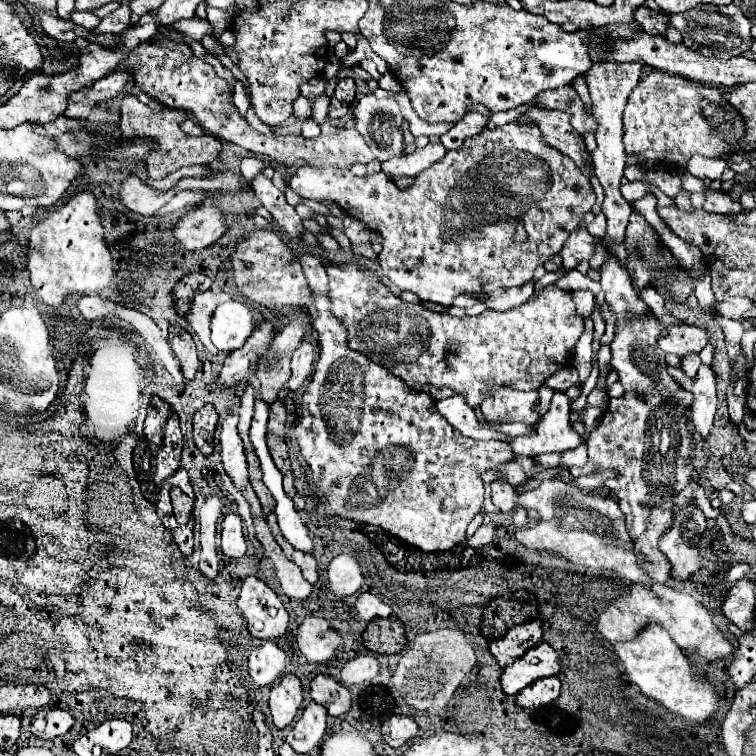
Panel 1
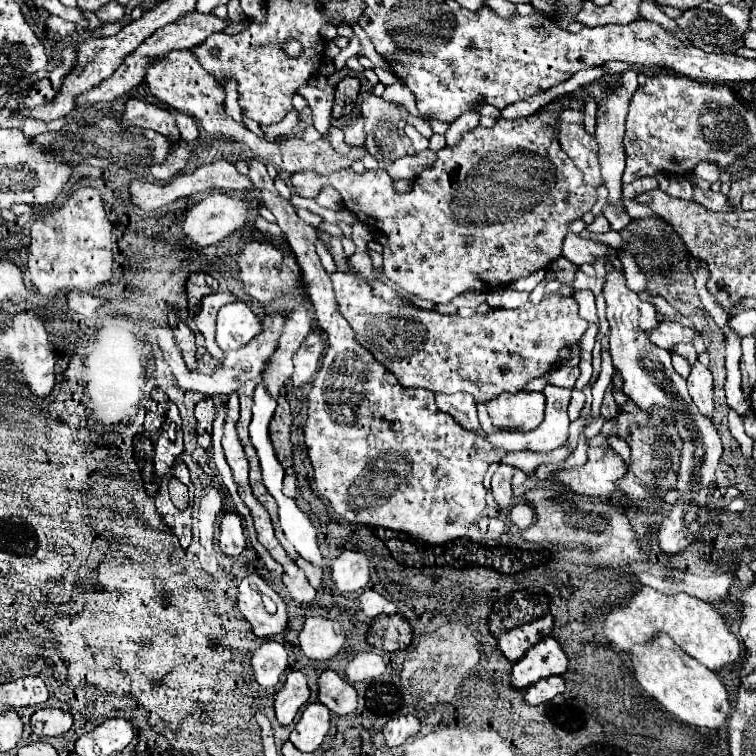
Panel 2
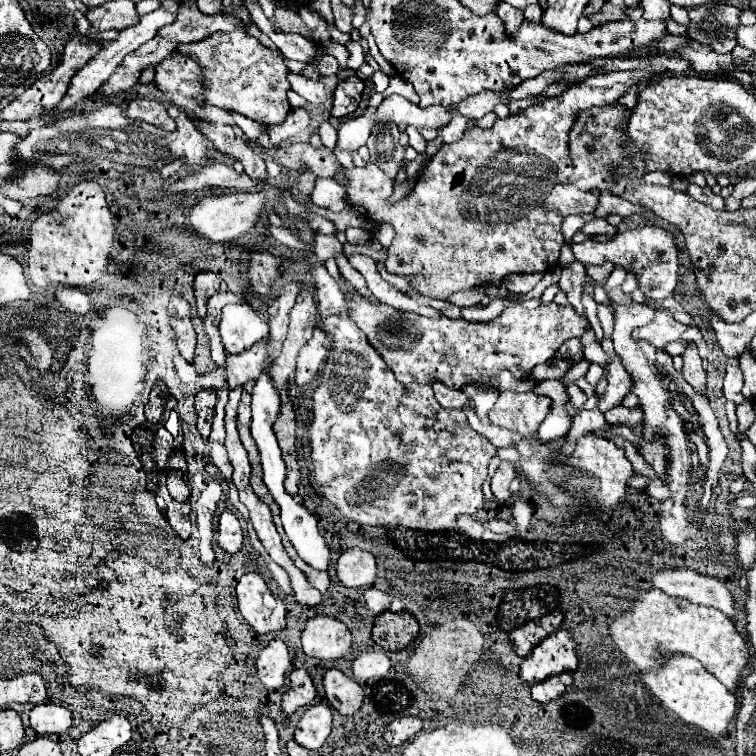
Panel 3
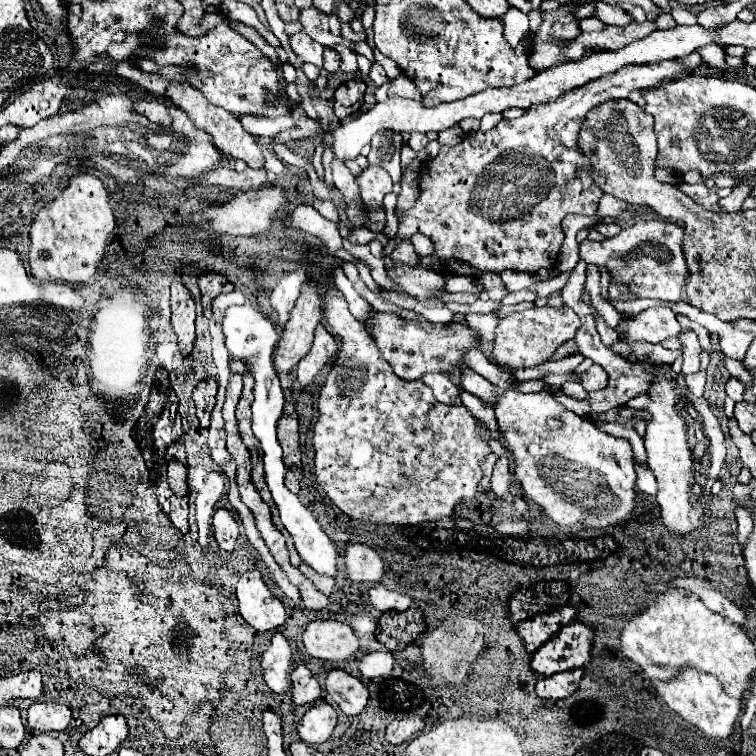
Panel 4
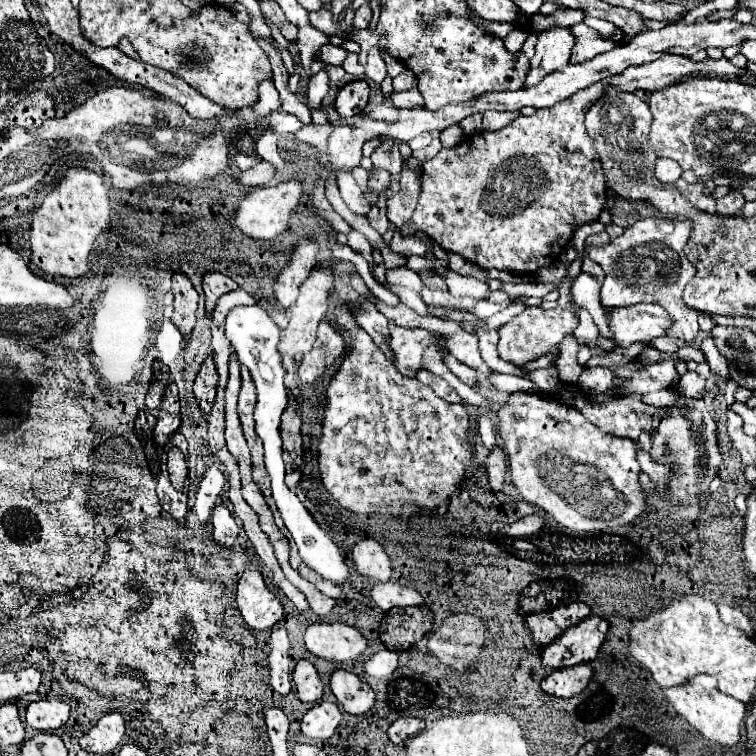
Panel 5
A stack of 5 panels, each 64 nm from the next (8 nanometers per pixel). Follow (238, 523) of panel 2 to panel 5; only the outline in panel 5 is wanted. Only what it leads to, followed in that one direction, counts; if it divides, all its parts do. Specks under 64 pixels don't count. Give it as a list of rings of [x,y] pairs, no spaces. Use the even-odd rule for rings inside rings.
[[[216,506],[214,514],[211,511],[211,516],[214,528],[210,528],[210,536],[214,536],[214,540],[220,546],[230,548],[238,536],[238,524],[236,524],[236,520],[232,518],[232,514],[230,514],[230,510],[226,506]]]

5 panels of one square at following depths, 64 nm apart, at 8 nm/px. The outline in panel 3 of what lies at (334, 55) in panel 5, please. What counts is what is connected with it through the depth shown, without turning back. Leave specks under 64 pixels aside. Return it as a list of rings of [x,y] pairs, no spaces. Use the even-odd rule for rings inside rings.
[[[324,54],[322,56],[322,60],[318,62],[318,72],[320,72],[320,76],[330,76],[330,74],[336,74],[338,72],[338,62],[336,62],[336,58],[334,56],[328,56],[328,54]]]

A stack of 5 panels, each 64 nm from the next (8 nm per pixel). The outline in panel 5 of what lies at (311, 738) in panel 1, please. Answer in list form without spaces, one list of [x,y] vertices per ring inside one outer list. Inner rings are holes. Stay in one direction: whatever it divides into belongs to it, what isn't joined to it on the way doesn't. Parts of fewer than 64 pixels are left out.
[[[318,702],[304,714],[300,722],[300,730],[308,738],[326,740],[334,734],[340,720],[342,720],[342,714],[334,702]]]

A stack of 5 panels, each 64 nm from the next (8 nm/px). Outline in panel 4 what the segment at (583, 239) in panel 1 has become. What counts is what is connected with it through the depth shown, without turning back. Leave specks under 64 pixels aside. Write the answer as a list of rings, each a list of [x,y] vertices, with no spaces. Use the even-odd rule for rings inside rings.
[[[648,220],[638,222],[618,236],[592,242],[584,240],[580,244],[580,258],[586,264],[606,266],[612,278],[618,284],[626,284],[632,294],[640,298],[656,298],[656,300],[680,300],[682,284],[688,273],[688,266],[682,250],[684,230],[668,220]]]

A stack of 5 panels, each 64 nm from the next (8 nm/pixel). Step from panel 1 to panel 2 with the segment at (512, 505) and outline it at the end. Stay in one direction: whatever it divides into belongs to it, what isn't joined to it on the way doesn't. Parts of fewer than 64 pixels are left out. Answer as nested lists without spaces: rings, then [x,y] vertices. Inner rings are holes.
[[[500,464],[492,476],[492,496],[500,508],[512,506],[512,486],[510,486],[512,474],[514,474],[512,466]]]

